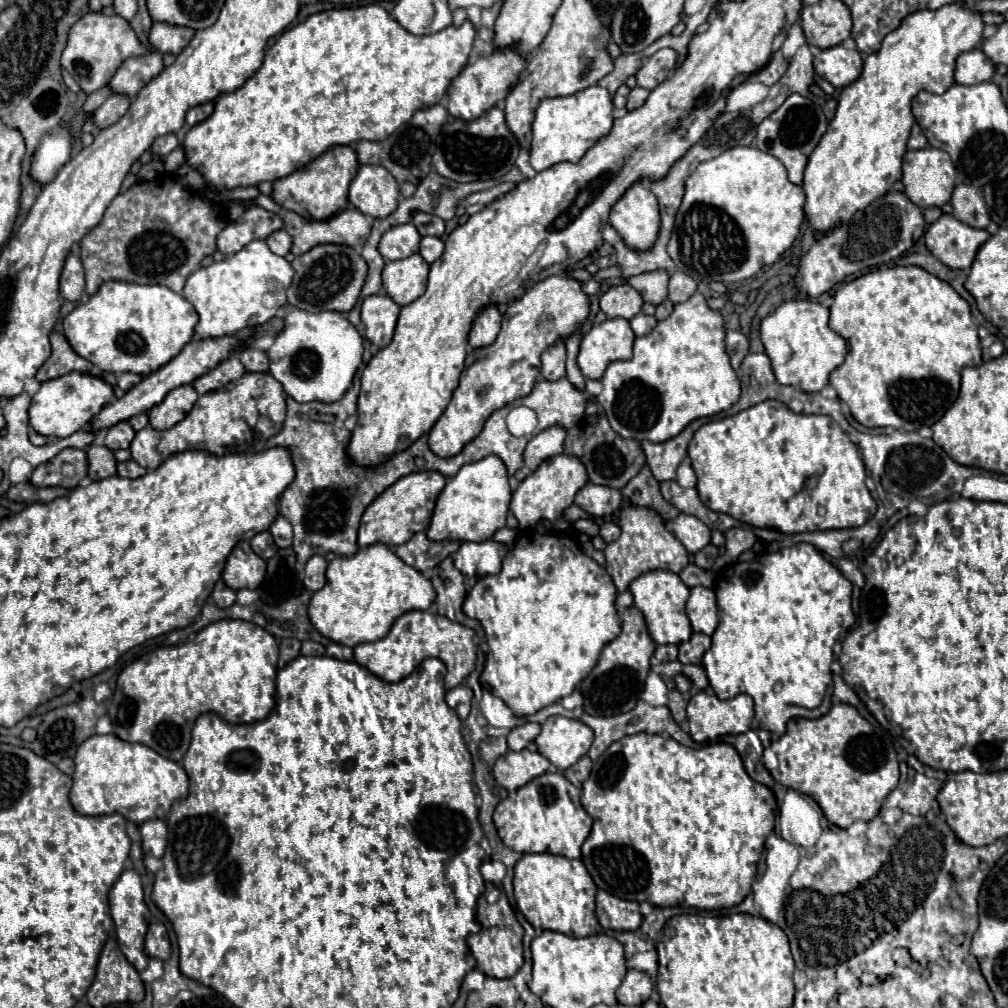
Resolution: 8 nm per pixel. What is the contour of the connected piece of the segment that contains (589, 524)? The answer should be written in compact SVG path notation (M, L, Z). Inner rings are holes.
M578 519L578 521L574 521L572 525L574 525L574 529L576 529L578 533L586 533L586 535L590 535L590 537L598 535L598 525L596 525L592 519Z

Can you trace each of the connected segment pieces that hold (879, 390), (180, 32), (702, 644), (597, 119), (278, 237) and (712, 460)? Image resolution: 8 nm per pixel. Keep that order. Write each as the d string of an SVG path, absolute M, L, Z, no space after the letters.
M886 265L844 283L834 293L830 329L850 345L846 361L832 371L832 387L840 401L850 407L852 417L866 427L912 431L922 425L934 425L958 397L962 369L982 363L978 327L972 323L970 305L946 281L914 265Z
M154 21L152 27L148 29L148 43L162 53L178 55L188 45L192 35L194 35L194 31L190 27L178 27L178 25Z
M692 633L692 637L684 643L678 645L678 661L680 663L694 663L694 665L702 665L702 655L706 653L706 649L710 649L710 637L704 633Z
M592 85L568 97L544 99L536 109L530 143L530 165L536 171L544 171L560 161L578 163L582 155L612 129L612 99L600 85Z
M276 231L276 233L272 233L268 239L266 239L266 243L268 243L268 247L270 247L270 251L272 253L276 253L276 255L280 255L280 257L286 257L286 253L290 251L290 247L292 247L292 237L286 233L286 231Z
M764 401L732 417L702 425L688 446L688 457L698 477L698 495L712 511L728 513L752 527L804 533L824 529L848 529L864 525L876 513L876 501L868 493L858 447L828 415L804 415L790 411L780 401Z

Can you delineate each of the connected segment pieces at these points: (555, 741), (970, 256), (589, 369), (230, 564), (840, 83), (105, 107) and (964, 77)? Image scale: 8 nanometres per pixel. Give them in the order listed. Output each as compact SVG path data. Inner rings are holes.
M562 715L546 719L540 735L536 737L538 751L560 771L568 769L586 755L592 741L594 733L588 725Z
M942 215L924 235L930 253L952 269L968 269L988 237L990 233L986 229L964 225L952 215Z
M622 317L606 319L594 325L580 343L578 367L588 379L600 379L606 367L614 361L624 361L632 357L634 333L630 323Z
M240 541L224 567L224 581L230 589L258 589L266 577L266 561L252 553L248 541Z
M834 45L814 57L814 71L835 88L843 88L858 79L862 71L862 57L856 49Z
M112 93L94 113L94 123L98 127L110 127L112 123L116 123L128 109L130 109L132 97L122 95L122 93Z
M980 49L966 51L956 59L954 81L960 85L976 85L982 81L990 81L992 75L994 63Z

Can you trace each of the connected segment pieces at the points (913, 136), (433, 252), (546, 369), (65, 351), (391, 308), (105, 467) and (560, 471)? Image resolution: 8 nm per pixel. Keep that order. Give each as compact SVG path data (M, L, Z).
M912 125L912 133L910 133L910 139L908 139L908 149L912 151L912 149L922 149L922 147L926 147L928 145L928 141L926 141L926 137L924 137L924 133L922 133L922 129L920 129L920 125Z
M422 237L420 241L420 255L424 257L424 261L428 263L434 263L444 251L444 243L440 237Z
M558 339L552 347L548 347L542 355L542 377L556 381L566 375L566 345L562 339Z
M54 331L50 333L50 343L52 343L52 355L48 357L48 361L38 369L36 373L36 381L44 383L48 379L72 373L72 371L80 371L80 373L90 373L90 369L94 367L90 361L82 359L68 343L68 339Z
M370 295L362 303L362 323L366 325L366 337L378 347L386 347L392 341L400 305L388 295Z
M90 445L86 457L88 457L88 477L92 481L116 475L116 459L108 447Z
M572 455L550 457L532 475L528 475L520 483L520 487L514 491L510 511L514 513L514 517L518 519L522 529L530 529L540 519L548 519L550 523L554 523L556 529L568 531L570 523L564 519L564 509L568 509L574 503L574 497L576 497L578 489L582 489L586 483L588 483L586 469L578 461L578 457L572 457Z

